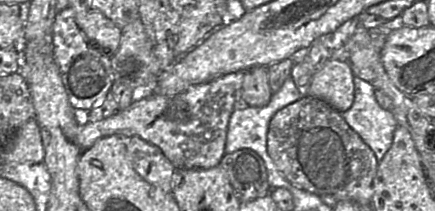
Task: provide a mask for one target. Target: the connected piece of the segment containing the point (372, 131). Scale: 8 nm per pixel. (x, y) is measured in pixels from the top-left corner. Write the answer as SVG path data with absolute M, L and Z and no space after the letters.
M355 76L354 88L354 102L341 114L371 148L379 162L390 149L399 124L391 110L385 110L378 104L373 85Z

